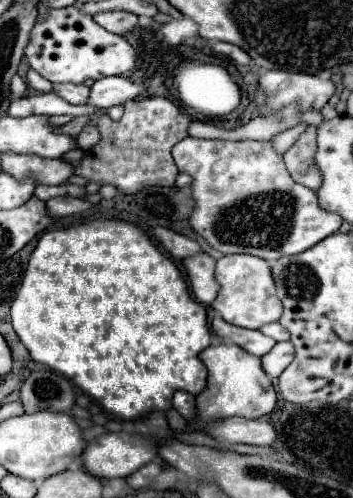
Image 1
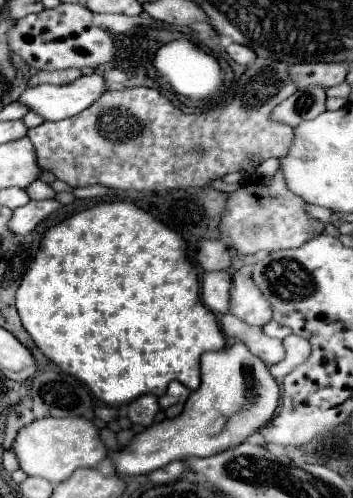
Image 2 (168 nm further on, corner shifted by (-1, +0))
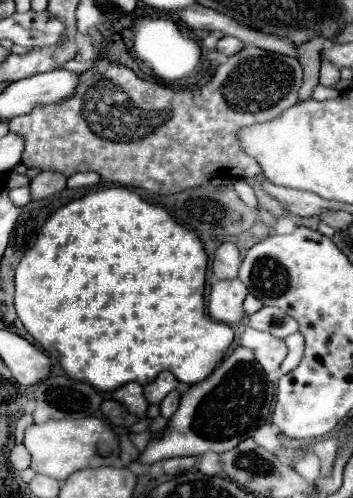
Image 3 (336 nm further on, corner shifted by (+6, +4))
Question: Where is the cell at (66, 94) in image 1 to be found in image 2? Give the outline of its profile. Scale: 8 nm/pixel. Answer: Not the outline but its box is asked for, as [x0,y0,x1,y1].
[29,69,83,85]

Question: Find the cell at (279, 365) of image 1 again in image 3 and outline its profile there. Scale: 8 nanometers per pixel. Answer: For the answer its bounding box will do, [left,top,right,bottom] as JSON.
[282,333,304,373]

